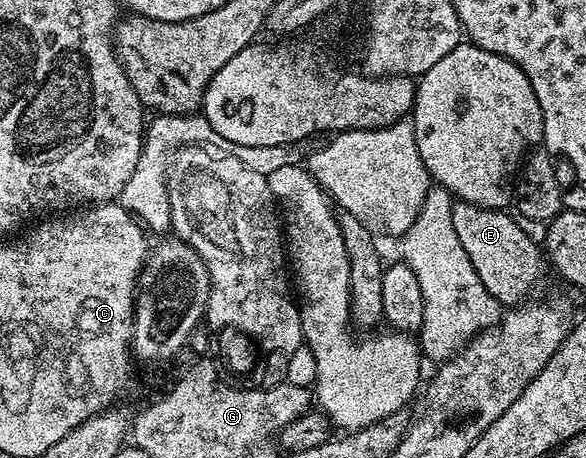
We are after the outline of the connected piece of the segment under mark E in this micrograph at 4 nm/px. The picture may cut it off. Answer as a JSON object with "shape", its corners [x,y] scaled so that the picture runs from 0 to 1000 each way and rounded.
{"shape":[[[778,439],[770,461],[780,524],[787,524],[787,541],[794,541],[794,559],[800,559],[800,576],[807,576],[821,620],[834,629],[834,646],[865,672],[887,666],[927,598],[930,555],[922,531],[896,515],[865,459],[824,459],[799,441]]]}

